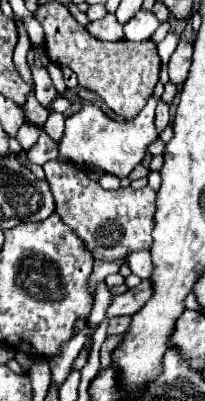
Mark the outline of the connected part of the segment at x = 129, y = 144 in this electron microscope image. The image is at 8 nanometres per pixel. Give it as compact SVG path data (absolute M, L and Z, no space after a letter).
M152 95L138 117L128 121L128 125L124 125L124 121L110 119L94 103L86 103L76 115L66 119L64 137L58 145L60 157L68 159L78 169L84 169L86 165L100 165L110 175L116 175L120 179L128 177L128 173L144 159L146 147L158 137L158 131L154 127L154 109L158 101L160 99Z

